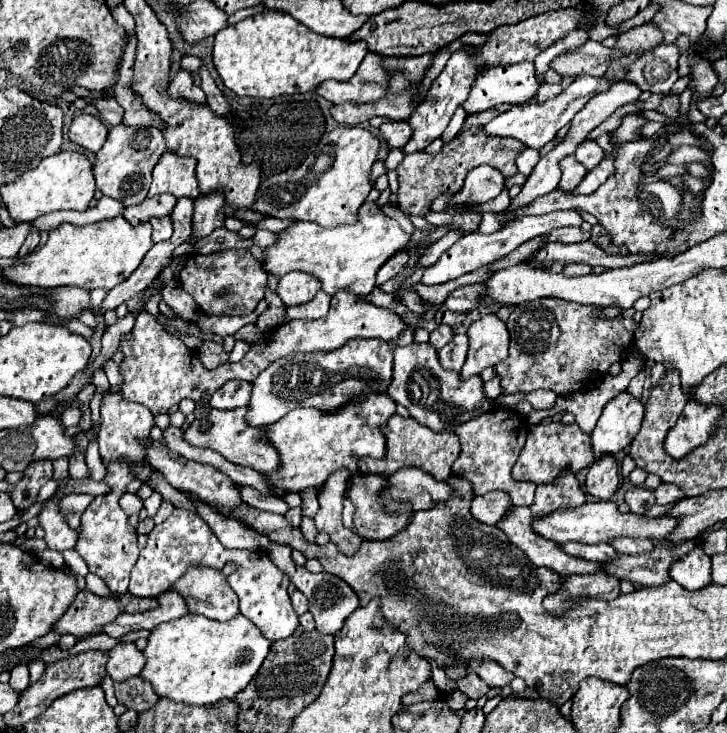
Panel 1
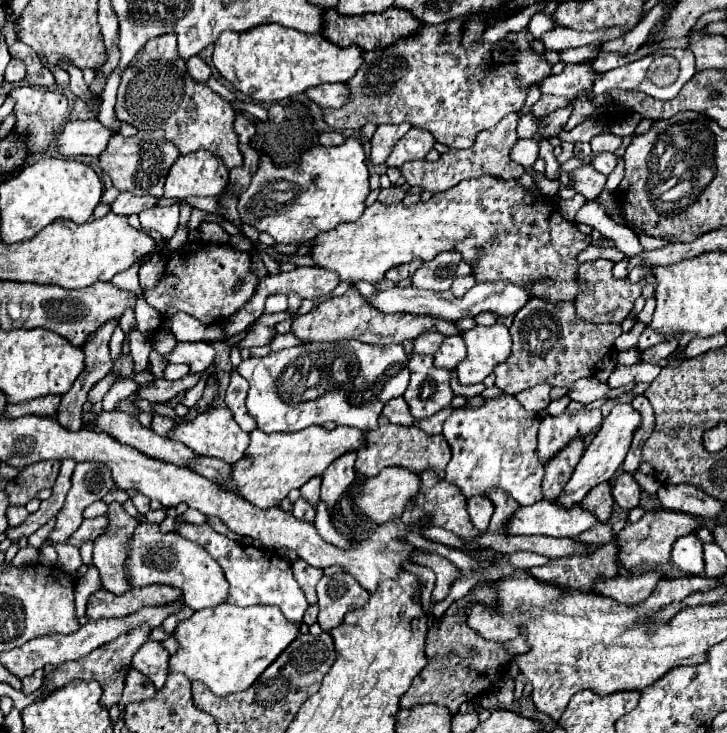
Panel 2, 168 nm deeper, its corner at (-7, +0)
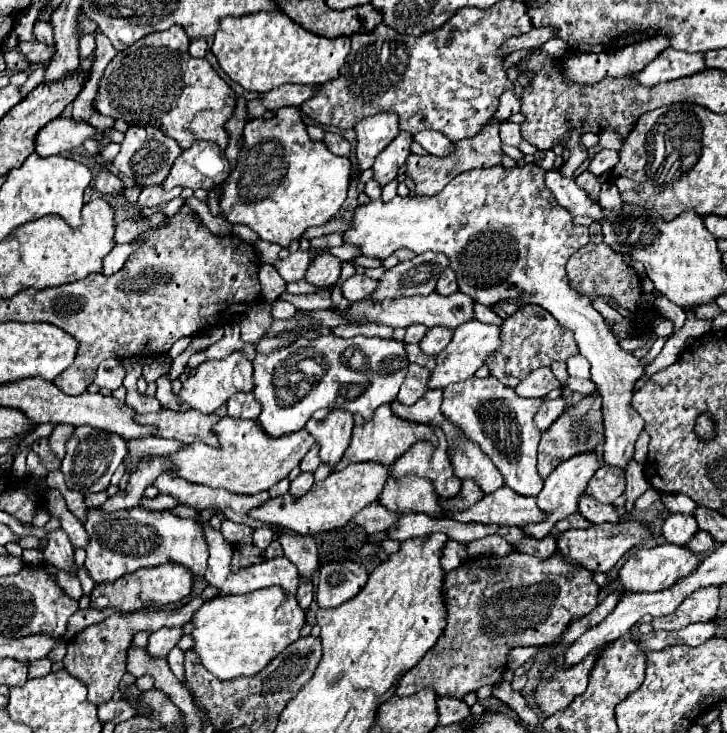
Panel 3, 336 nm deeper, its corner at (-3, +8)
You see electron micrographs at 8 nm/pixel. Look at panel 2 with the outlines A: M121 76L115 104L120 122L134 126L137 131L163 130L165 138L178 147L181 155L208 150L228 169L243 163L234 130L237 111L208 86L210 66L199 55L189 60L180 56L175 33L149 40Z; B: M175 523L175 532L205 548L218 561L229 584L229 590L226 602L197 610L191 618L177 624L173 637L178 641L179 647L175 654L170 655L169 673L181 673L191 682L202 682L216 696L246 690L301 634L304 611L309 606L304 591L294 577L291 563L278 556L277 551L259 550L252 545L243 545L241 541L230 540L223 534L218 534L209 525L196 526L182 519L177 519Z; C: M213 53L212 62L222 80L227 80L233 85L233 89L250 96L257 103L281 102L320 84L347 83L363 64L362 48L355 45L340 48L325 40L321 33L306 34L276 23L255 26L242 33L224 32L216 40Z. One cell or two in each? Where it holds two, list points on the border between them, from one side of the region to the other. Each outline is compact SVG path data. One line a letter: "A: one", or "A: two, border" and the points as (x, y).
A: two, border (187, 60), (185, 64), (189, 75), (195, 81), (206, 83)
B: two, border (225, 602), (240, 606), (274, 604), (290, 620), (300, 623)
C: one

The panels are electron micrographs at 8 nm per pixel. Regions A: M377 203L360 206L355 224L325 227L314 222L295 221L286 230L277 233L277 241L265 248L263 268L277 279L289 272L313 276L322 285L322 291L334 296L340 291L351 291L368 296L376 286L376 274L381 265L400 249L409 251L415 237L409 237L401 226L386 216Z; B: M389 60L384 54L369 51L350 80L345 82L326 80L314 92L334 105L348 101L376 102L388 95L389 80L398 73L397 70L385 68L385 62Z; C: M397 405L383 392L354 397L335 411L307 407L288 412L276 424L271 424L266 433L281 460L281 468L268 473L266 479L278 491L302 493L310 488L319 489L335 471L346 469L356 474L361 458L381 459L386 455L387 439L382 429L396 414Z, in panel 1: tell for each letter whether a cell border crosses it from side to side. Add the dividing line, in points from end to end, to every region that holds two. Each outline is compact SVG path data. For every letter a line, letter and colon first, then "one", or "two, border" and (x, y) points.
A: one
B: one
C: one

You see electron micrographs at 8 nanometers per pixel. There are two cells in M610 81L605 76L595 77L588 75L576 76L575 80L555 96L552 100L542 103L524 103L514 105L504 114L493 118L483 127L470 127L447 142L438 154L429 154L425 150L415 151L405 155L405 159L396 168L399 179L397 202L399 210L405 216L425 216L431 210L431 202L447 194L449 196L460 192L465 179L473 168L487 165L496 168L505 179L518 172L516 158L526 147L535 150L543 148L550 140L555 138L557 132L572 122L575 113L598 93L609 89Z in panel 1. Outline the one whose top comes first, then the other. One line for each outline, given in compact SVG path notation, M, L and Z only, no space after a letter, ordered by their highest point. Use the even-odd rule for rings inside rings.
M576 76L575 80L552 100L542 103L514 105L504 114L490 120L487 125L482 127L482 132L485 132L485 135L488 136L511 137L525 144L528 148L540 150L556 137L555 135L563 126L566 126L568 122L572 122L575 113L582 110L590 98L598 93L606 92L609 86L610 81L605 76Z
M470 127L447 142L438 154L429 154L425 150L415 151L405 155L405 159L396 168L399 179L399 190L397 202L399 210L405 216L425 216L431 210L431 202L447 194L449 196L460 192L464 186L465 179L473 168L487 165L496 168L505 179L514 176L518 172L516 158L521 151L526 150L525 144L511 137L488 136L482 132L482 127Z

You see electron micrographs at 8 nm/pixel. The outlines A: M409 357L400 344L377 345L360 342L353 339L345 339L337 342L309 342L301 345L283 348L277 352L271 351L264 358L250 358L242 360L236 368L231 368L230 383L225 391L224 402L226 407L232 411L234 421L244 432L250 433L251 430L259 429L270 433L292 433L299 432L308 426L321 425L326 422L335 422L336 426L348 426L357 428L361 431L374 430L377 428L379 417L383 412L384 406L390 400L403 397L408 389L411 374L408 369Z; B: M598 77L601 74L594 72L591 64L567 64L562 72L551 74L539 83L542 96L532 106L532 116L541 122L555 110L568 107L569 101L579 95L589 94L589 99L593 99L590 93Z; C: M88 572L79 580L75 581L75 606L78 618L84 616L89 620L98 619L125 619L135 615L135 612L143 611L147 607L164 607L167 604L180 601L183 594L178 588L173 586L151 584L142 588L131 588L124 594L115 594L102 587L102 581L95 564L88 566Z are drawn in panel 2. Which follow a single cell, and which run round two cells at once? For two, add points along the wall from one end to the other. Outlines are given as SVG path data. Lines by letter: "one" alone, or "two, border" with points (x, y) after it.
A: two, border (236, 368), (247, 382), (248, 389), (245, 405), (247, 411), (255, 420), (257, 428)
B: two, border (542, 95), (553, 94), (570, 99)
C: two, border (103, 587), (100, 587), (88, 597), (85, 613)

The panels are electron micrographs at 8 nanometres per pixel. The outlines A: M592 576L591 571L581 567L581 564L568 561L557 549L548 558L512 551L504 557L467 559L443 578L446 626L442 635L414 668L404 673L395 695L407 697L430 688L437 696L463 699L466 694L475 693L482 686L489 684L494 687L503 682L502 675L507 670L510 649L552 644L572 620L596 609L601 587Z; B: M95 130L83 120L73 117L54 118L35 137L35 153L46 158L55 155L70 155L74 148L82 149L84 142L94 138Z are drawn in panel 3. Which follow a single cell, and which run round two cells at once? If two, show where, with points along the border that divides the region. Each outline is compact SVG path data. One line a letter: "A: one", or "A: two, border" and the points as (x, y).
A: one
B: one

